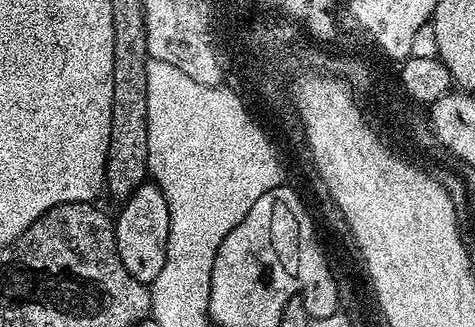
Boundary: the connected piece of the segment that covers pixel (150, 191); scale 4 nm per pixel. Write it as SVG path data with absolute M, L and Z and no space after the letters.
M145 183L119 206L120 214L115 214L116 250L122 259L122 267L143 285L151 286L158 279L162 267L166 263L168 250L168 232L170 231L170 215L164 193L154 183Z

